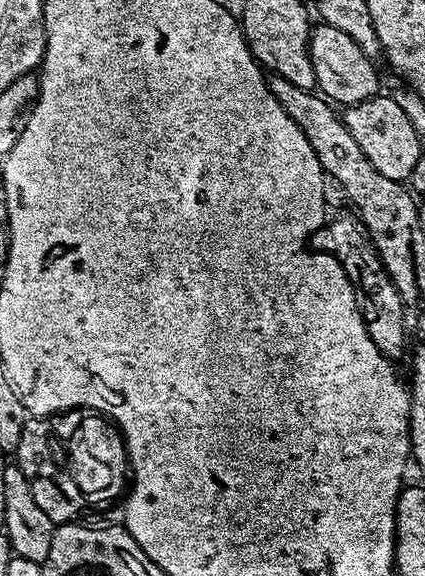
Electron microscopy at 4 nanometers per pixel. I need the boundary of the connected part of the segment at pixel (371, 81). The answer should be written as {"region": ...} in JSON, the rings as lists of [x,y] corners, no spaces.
{"region":[[[323,24],[313,29],[311,38],[308,39],[308,51],[314,64],[314,76],[319,93],[341,107],[353,106],[365,102],[367,98],[377,97],[380,78],[376,75],[377,63],[346,36],[346,32],[338,32],[338,28],[330,28]]]}

